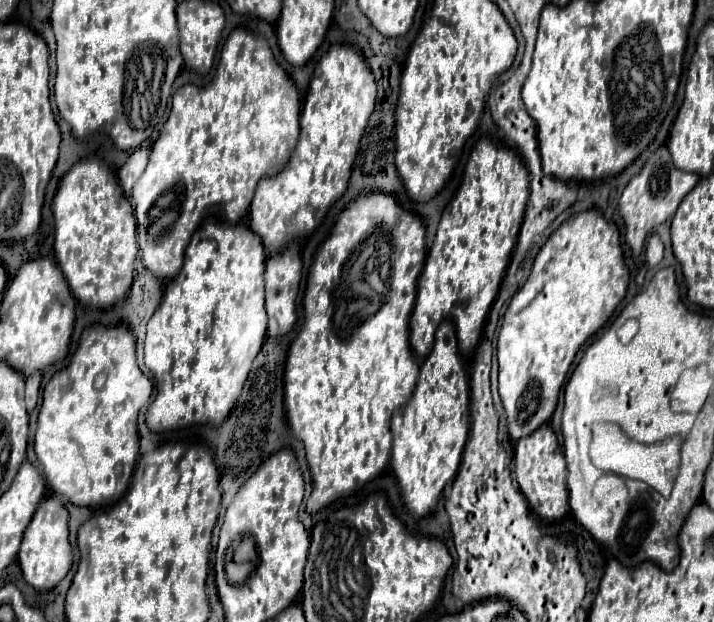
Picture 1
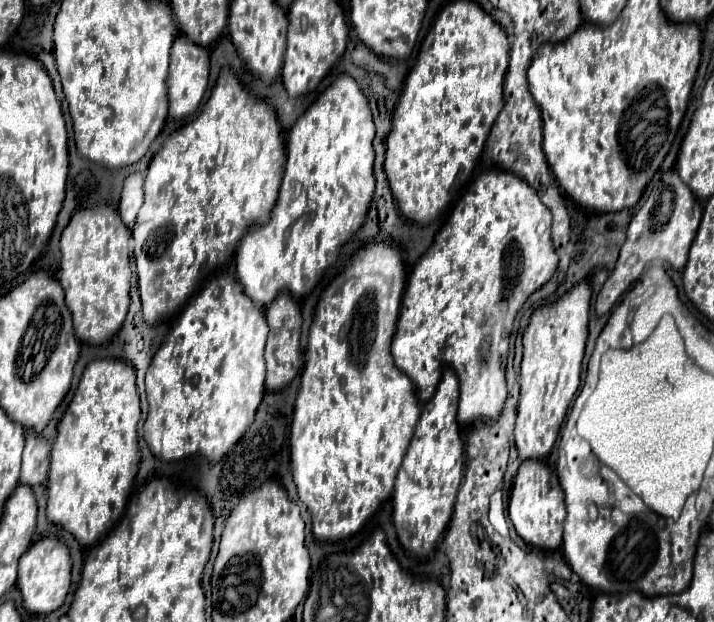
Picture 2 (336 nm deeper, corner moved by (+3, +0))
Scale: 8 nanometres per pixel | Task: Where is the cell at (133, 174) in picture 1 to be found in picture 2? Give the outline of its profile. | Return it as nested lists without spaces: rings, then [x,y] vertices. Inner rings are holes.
[[[133,172],[123,182],[119,214],[129,228],[135,224],[135,216],[143,204],[143,178],[145,176],[141,172]]]

